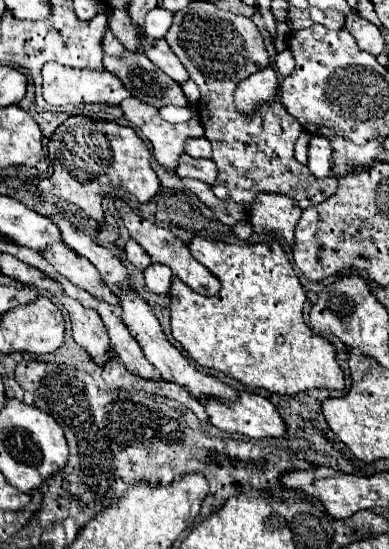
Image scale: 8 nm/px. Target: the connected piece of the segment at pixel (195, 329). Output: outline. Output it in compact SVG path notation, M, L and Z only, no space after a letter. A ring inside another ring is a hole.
M194 238L188 248L190 248L192 254L196 254L196 258L200 260L200 264L204 264L220 280L220 284L222 284L222 288L220 288L220 292L216 296L202 296L202 294L196 294L184 282L180 282L180 278L174 278L172 280L172 286L170 286L170 300L172 300L170 302L170 330L172 330L174 340L178 340L184 346L184 350L192 356L192 360L196 360L204 368L212 368L212 370L230 374L236 380L240 380L242 384L256 386L256 388L264 388L264 390L274 392L274 394L298 394L298 392L304 392L304 390L310 390L310 388L330 388L330 390L342 390L344 388L344 374L342 374L342 368L336 364L334 346L322 334L312 332L304 324L302 306L306 302L306 292L304 292L304 288L302 288L302 284L300 284L300 280L298 280L292 264L290 264L288 256L286 256L286 252L282 250L282 246L276 240L272 242L272 246L266 244L266 242L234 246L234 244L224 244L224 242L218 242L218 240L210 240L210 238Z

